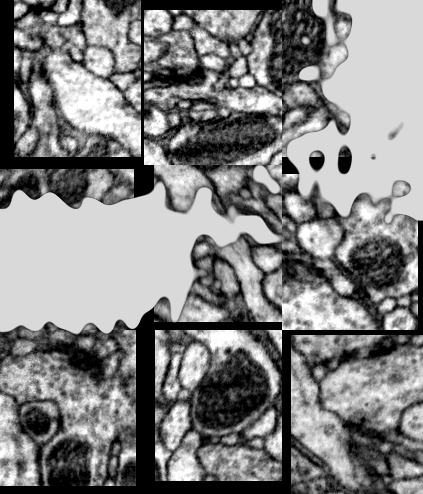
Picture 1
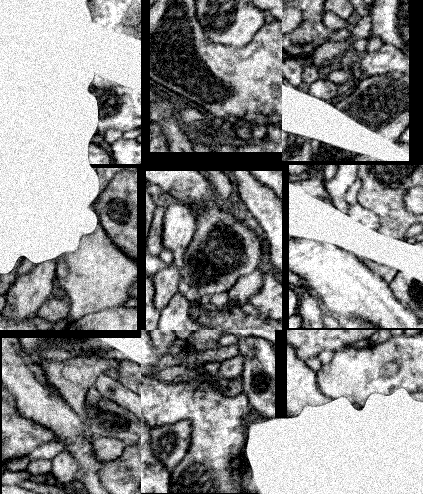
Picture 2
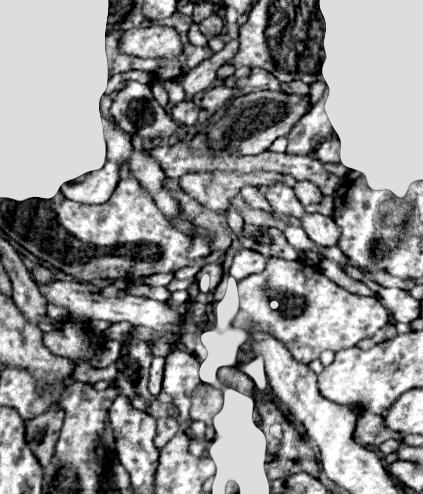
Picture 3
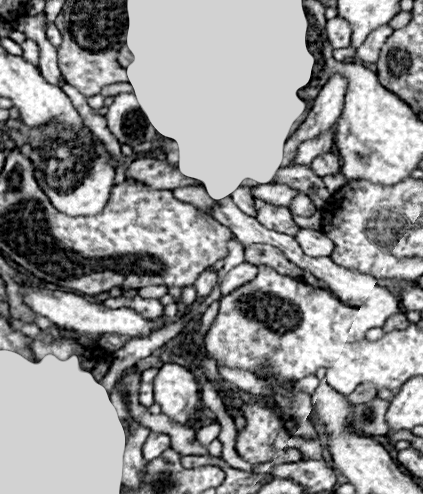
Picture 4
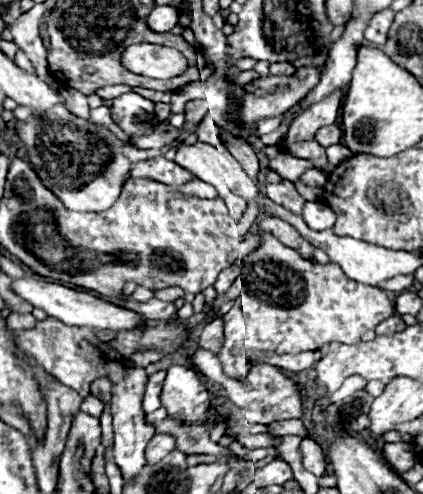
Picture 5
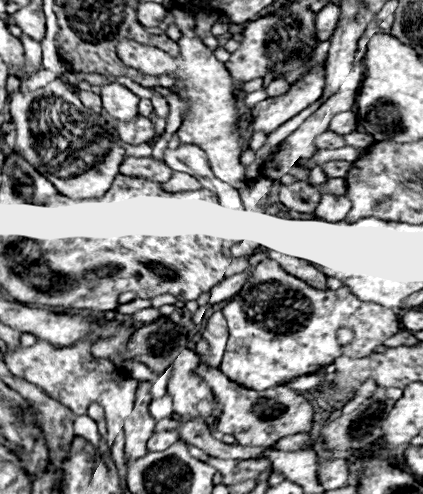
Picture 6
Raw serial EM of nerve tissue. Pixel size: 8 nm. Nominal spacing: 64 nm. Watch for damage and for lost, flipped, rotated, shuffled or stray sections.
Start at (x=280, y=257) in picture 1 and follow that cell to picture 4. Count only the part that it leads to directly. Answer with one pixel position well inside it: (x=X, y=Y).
(x=244, y=273)

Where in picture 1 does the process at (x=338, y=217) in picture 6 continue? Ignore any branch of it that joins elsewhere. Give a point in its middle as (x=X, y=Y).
(x=319, y=237)

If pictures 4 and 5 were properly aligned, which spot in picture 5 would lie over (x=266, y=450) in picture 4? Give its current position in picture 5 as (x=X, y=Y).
(x=269, y=412)

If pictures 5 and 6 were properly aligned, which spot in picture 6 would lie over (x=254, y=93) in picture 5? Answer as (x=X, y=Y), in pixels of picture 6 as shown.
(x=250, y=117)

